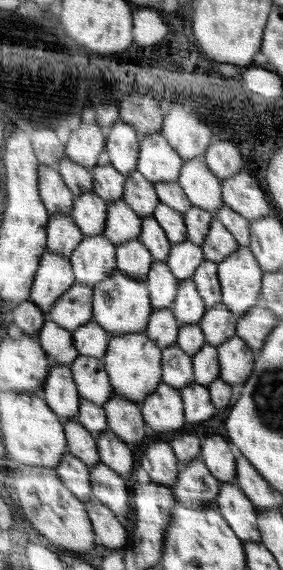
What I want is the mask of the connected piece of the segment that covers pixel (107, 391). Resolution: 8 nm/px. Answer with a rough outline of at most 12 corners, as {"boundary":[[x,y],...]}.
{"boundary":[[79,355],[70,369],[80,398],[112,397],[101,359]]}

